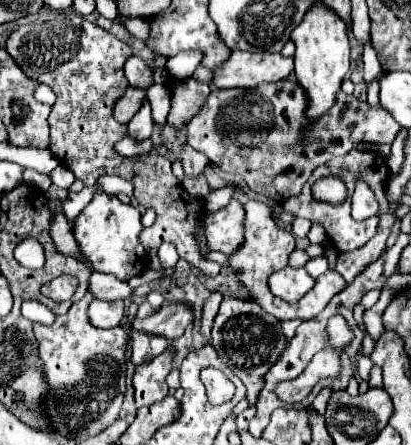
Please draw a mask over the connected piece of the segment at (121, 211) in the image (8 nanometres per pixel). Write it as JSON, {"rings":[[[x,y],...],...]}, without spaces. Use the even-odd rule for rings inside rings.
{"rings":[[[98,192],[76,218],[74,238],[82,254],[92,262],[94,270],[114,274],[116,278],[128,282],[132,276],[140,274],[146,266],[146,250],[138,240],[140,230],[142,230],[140,212],[136,206],[122,204],[116,196]]]}

